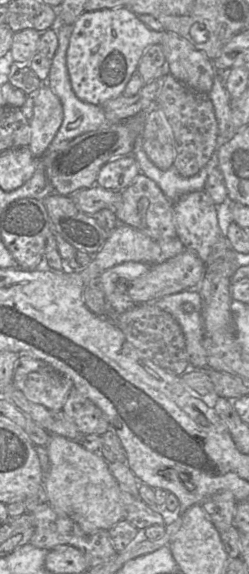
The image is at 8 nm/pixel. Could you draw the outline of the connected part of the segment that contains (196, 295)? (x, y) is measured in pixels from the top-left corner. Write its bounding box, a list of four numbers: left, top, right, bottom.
[148,289,208,369]

